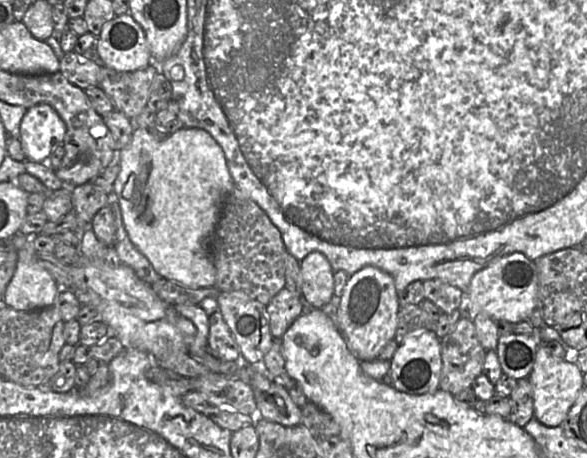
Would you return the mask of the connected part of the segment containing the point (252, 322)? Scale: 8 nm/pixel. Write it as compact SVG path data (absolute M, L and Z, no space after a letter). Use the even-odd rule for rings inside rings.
M219 292L216 301L241 356L249 364L262 361L273 343L266 306L240 292Z

